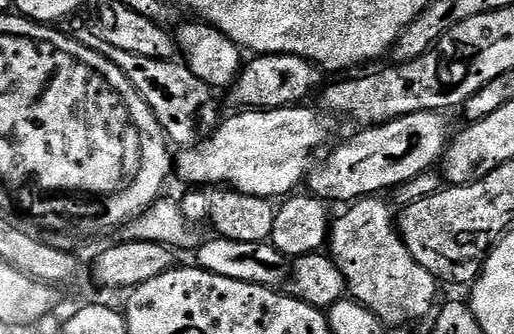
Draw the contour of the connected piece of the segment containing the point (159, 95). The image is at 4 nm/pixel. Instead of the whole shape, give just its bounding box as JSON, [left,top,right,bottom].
[67,19,215,147]

